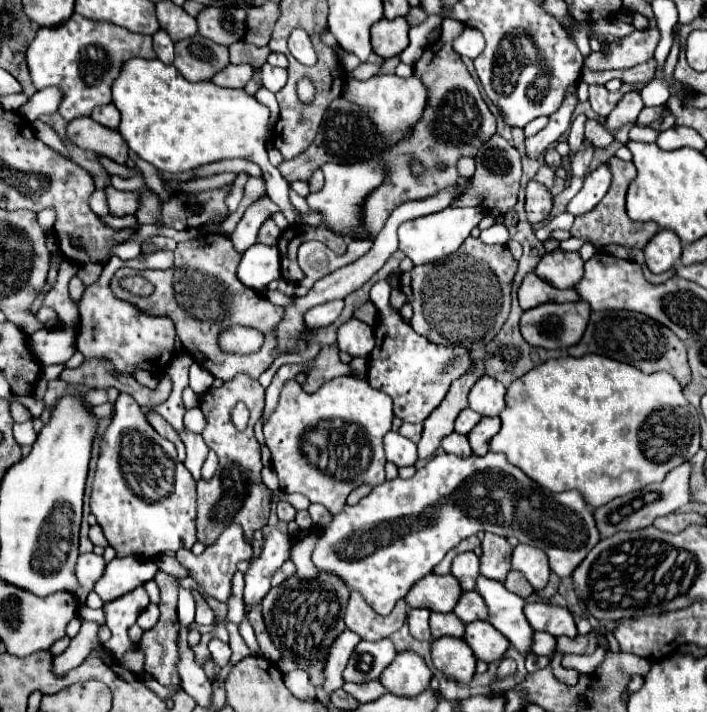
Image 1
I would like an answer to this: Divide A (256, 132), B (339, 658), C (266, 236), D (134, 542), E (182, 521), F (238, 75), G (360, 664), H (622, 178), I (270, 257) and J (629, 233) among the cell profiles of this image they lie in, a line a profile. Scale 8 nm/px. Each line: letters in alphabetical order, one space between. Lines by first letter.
A
B
C
D E
F
G
H J
I

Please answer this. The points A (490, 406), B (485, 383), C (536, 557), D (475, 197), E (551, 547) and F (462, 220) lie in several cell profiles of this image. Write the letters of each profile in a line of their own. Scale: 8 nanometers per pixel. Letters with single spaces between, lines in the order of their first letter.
A B
C
D
E
F

